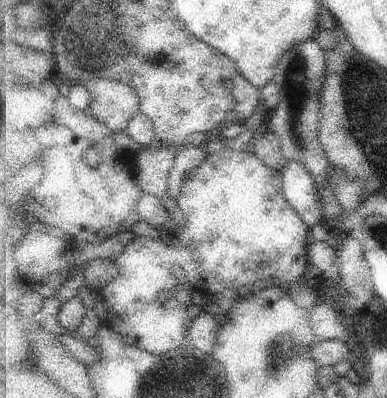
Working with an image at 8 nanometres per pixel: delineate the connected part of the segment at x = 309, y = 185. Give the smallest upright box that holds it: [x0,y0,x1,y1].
[281,161,324,229]

